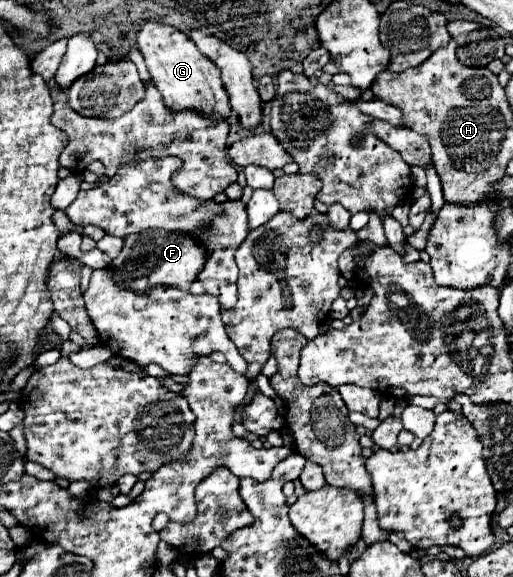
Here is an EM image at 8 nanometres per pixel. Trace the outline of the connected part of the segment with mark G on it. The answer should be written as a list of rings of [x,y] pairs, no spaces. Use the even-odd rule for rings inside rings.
[[[148,19],[136,33],[136,47],[142,53],[146,67],[168,109],[200,109],[204,113],[216,113],[214,117],[218,119],[230,117],[230,103],[220,81],[220,69],[216,69],[216,65],[196,49],[186,33],[158,19]]]

